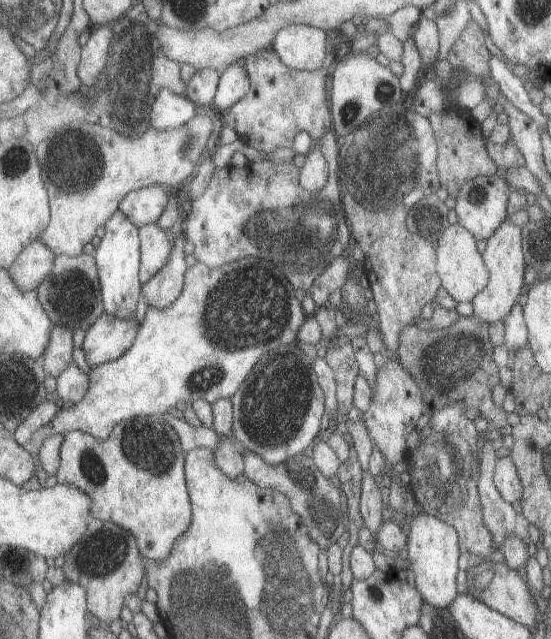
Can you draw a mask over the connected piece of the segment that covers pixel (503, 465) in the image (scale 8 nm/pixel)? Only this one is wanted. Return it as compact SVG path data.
M502 457L496 461L496 471L494 471L494 487L500 493L500 497L506 503L514 503L520 501L520 497L524 495L524 487L520 483L518 477L518 469L514 465L512 457Z

